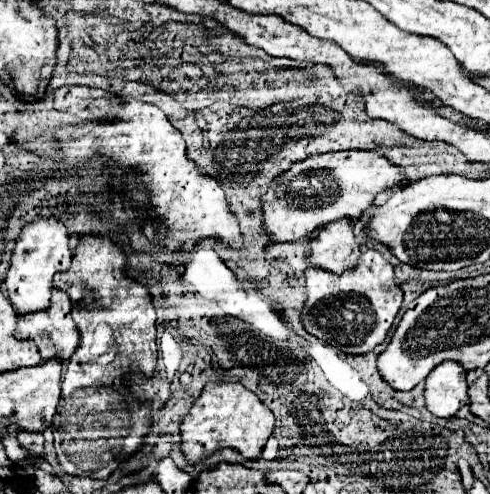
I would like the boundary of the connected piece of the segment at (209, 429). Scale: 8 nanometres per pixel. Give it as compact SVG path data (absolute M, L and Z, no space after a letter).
M207 383L181 423L181 451L189 463L199 463L223 447L241 451L245 459L257 459L273 427L275 417L271 409L261 403L253 391L245 389L241 383Z

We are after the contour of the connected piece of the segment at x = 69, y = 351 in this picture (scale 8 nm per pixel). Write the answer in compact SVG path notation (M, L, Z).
M53 287L51 307L47 307L47 311L35 311L31 315L17 315L17 331L15 333L19 335L19 339L33 339L39 347L43 361L53 359L53 357L69 359L73 355L73 351L77 349L79 333L71 319L71 301L67 299L67 293Z

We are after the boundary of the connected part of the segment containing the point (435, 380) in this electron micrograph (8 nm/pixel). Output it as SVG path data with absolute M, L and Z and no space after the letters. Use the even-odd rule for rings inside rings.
M455 361L439 363L425 379L425 405L435 417L455 417L469 403L465 367Z

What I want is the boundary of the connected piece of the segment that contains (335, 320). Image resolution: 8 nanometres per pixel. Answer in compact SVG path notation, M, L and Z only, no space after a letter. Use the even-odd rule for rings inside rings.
M365 249L351 271L333 275L317 267L305 271L307 303L303 307L303 325L307 333L327 341L343 353L363 355L381 345L403 303L403 291L395 283L395 269L377 249Z

